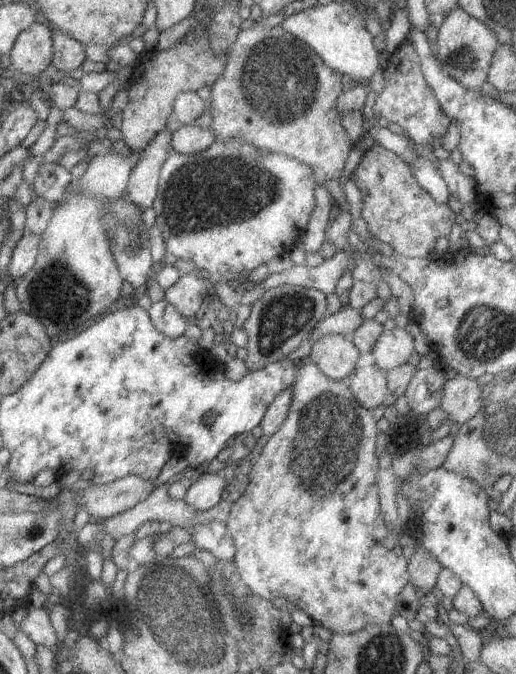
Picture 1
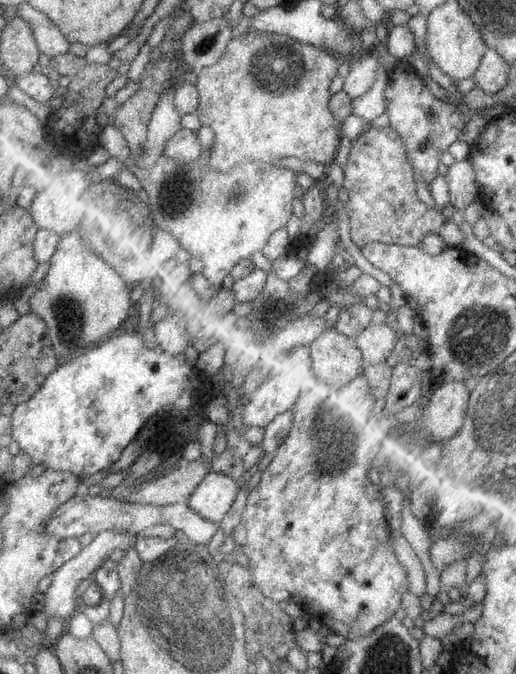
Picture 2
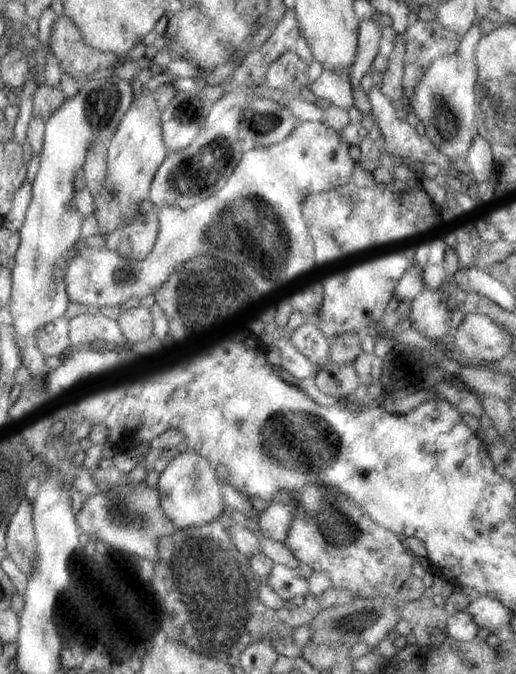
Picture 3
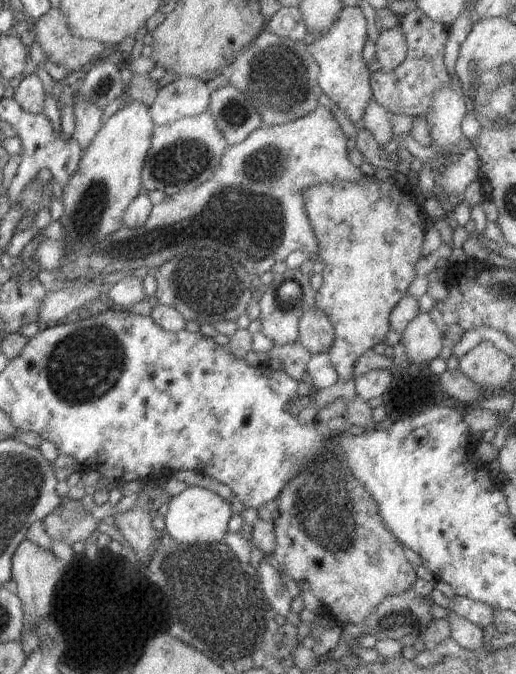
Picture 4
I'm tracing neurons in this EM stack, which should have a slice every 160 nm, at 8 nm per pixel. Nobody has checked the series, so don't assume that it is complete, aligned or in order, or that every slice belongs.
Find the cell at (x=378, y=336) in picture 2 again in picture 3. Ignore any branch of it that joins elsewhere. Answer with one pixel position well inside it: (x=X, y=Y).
(x=428, y=315)

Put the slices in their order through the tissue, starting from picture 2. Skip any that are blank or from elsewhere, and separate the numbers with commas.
2, 1, 4, 3

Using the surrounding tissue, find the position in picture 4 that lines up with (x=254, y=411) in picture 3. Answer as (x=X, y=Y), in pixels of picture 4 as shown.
(x=265, y=441)

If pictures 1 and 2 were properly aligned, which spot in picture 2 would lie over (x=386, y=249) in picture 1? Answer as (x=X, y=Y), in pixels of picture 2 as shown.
(x=380, y=244)

